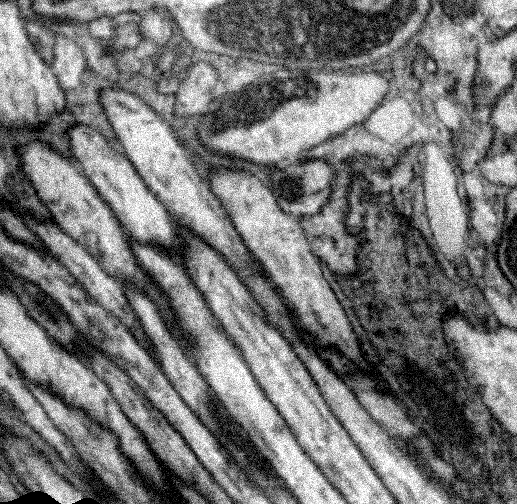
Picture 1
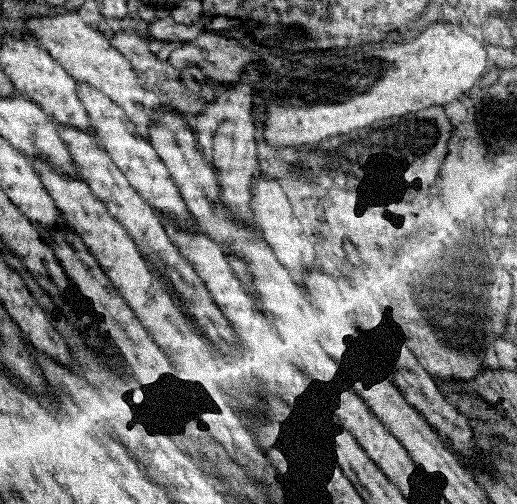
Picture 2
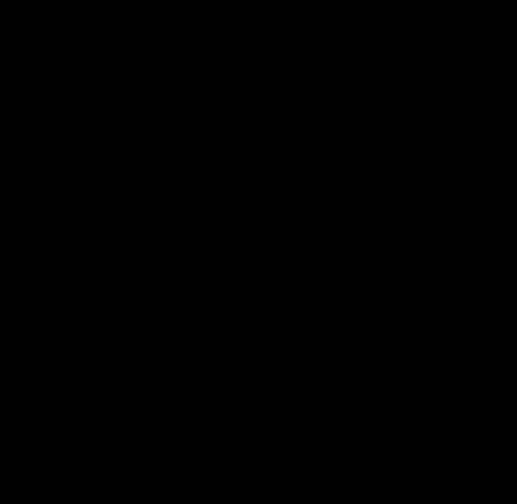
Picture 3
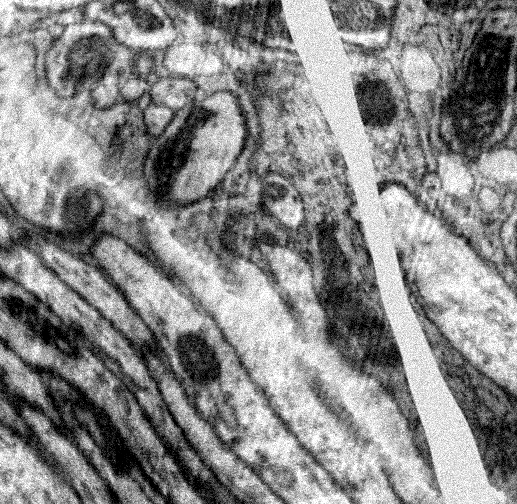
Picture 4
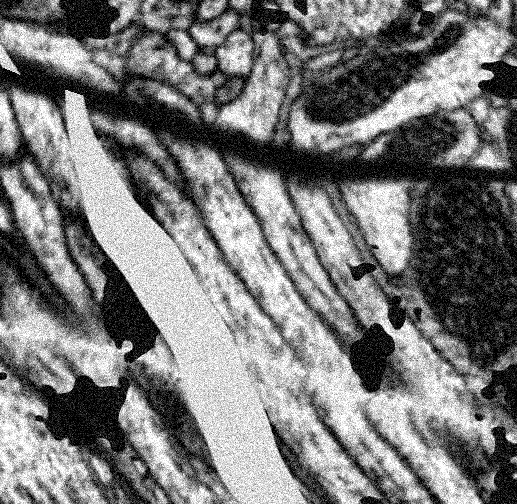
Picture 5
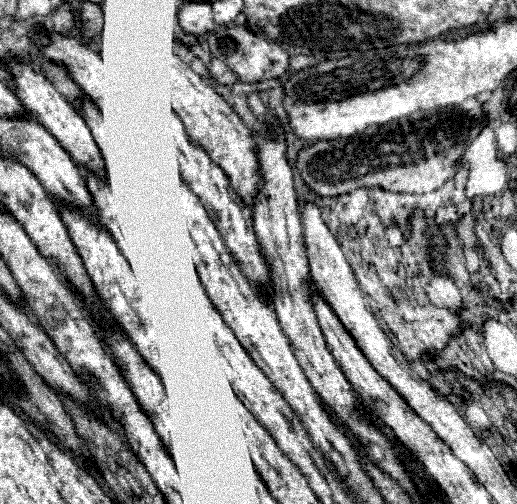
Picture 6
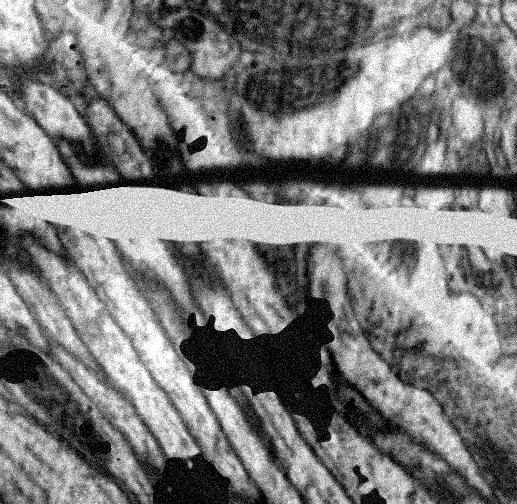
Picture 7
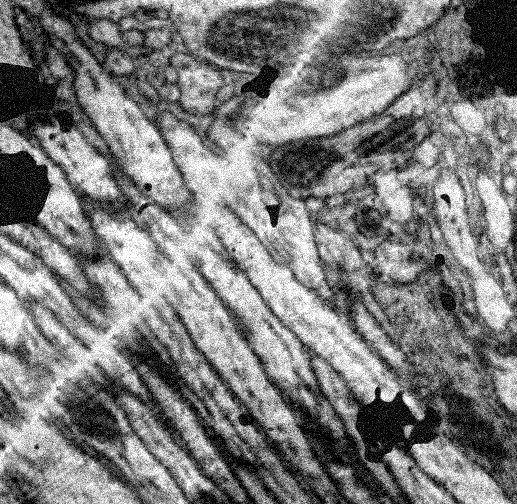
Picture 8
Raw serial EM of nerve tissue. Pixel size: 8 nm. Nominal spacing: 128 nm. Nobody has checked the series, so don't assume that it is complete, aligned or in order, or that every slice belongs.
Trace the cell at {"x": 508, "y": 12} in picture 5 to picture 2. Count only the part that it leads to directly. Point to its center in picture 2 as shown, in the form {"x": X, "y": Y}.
{"x": 496, "y": 30}

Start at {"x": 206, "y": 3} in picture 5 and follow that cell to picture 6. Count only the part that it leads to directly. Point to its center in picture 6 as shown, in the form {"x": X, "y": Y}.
{"x": 226, "y": 10}

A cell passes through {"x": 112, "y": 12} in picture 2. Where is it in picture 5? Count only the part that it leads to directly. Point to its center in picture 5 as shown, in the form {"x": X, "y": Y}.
{"x": 118, "y": 0}

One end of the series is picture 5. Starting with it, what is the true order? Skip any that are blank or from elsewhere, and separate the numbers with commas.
5, 2, 6, 7, 8, 1, 4

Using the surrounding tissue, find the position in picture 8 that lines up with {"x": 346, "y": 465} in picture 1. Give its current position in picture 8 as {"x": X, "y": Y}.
{"x": 353, "y": 455}

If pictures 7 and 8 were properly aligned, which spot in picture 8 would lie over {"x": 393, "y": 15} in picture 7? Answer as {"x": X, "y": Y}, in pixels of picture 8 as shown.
{"x": 404, "y": 28}

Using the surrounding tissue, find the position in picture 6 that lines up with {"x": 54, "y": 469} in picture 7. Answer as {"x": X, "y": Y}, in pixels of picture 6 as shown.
{"x": 18, "y": 462}

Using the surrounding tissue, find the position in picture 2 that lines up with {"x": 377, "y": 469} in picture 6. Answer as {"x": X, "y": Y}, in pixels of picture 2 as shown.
{"x": 364, "y": 467}

